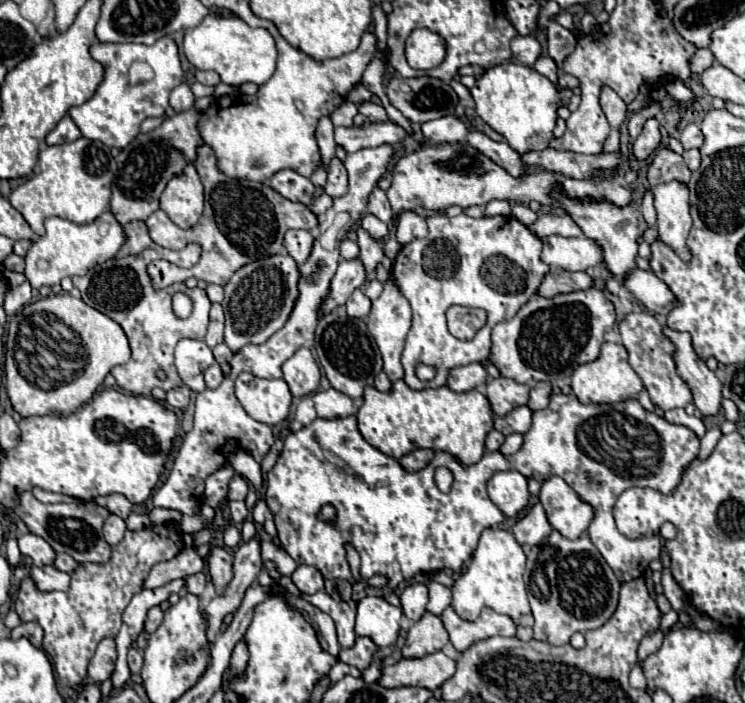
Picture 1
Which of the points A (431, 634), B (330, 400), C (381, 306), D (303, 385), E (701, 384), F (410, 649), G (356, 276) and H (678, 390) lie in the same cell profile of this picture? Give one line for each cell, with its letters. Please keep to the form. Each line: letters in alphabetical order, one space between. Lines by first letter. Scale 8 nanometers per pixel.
A F
B
C
D
E
G
H

